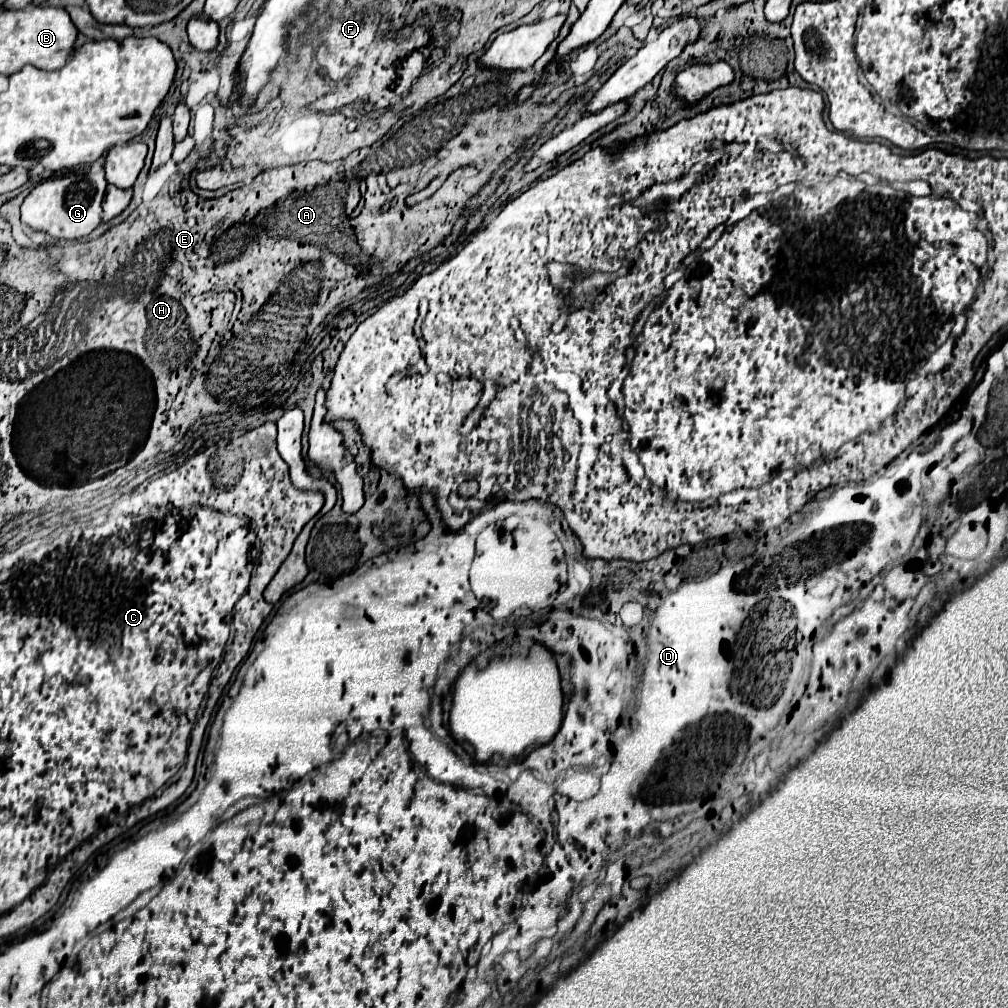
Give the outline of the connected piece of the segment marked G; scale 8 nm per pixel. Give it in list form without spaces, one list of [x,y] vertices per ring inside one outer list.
[[[104,173],[88,175],[64,175],[46,179],[36,185],[22,203],[22,221],[36,229],[44,231],[54,239],[80,239],[90,235],[102,223],[102,199],[104,199],[106,179]]]

